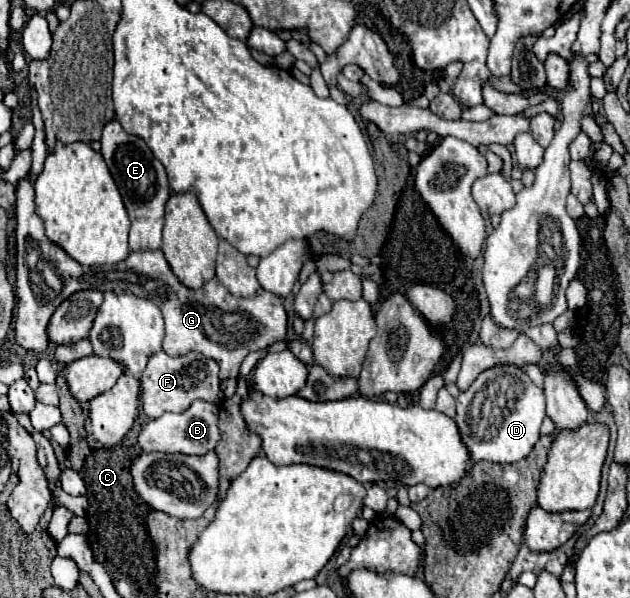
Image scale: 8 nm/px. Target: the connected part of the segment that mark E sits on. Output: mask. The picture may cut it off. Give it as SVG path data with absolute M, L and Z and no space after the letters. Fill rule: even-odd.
M110 120L104 126L102 138L102 158L108 164L108 170L120 190L124 206L128 210L130 226L130 248L132 250L158 250L162 244L162 226L164 226L164 206L170 198L168 176L158 158L154 158L152 150L142 142L142 138L124 132L118 120Z

